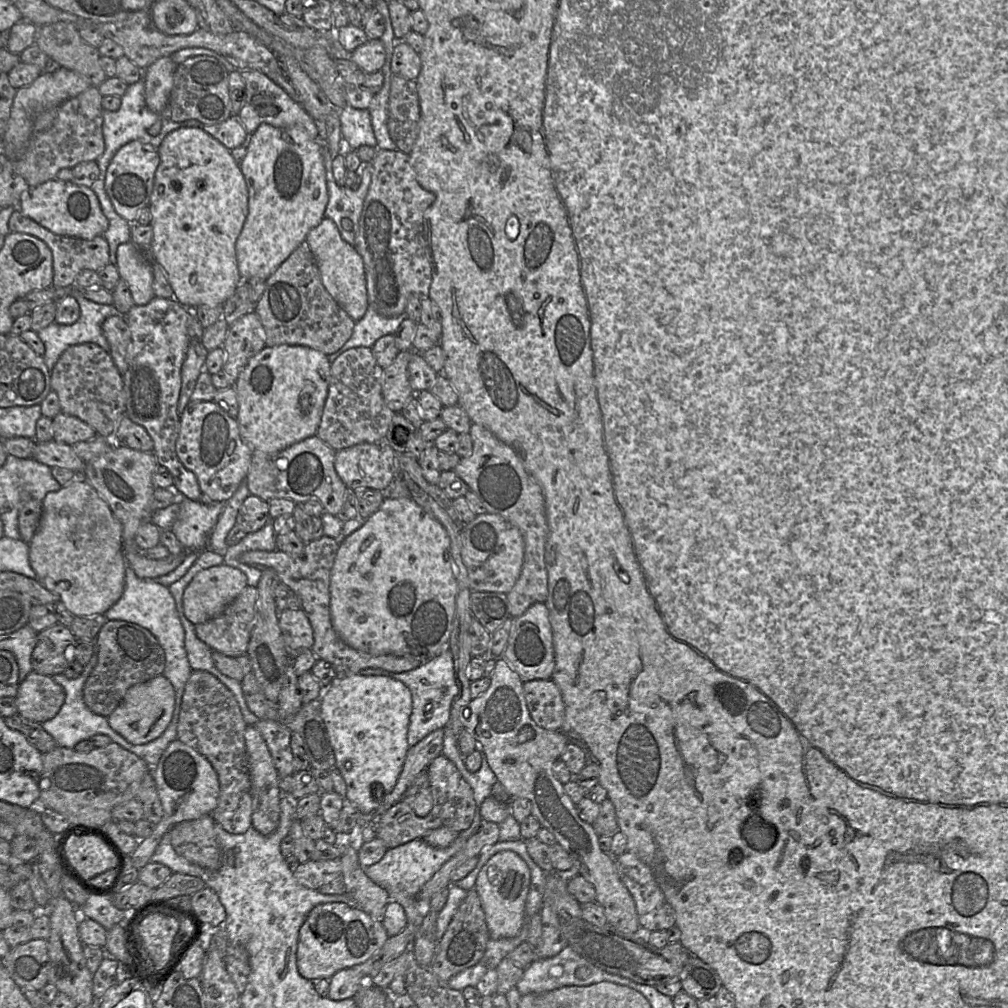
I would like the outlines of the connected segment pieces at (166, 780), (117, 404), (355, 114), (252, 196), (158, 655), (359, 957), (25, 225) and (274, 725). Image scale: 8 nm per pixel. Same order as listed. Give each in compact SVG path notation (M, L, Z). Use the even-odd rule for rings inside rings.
M176 739L162 754L158 764L152 768L156 789L163 807L163 817L154 827L151 835L140 839L131 854L133 865L142 869L151 861L151 857L164 834L176 824L211 815L217 806L220 786L218 775L211 763L195 749Z
M92 342L68 347L51 369L50 383L52 390L57 393L61 412L81 419L95 429L97 436L112 439L113 441L118 423L122 416L125 415L125 393L122 376L109 352Z
M346 105L338 110L345 148L356 150L360 146L377 146L368 109L356 109Z
M262 123L255 132L250 135L247 153L240 163L239 167L243 173L247 191L248 191L248 215L244 222L241 233L236 241L236 257L239 273L243 281L248 281L253 277L263 280L273 274L277 268L290 256L290 254L304 241L308 232L316 227L325 217L325 208L328 202L328 192L326 185L326 175L324 159L322 155L322 145L320 140L309 138L306 132L299 127L290 127L288 129L276 128L270 124Z
M124 620L106 621L96 638L97 662L83 686L83 701L93 713L108 717L120 704L127 690L161 675L165 667L164 650L146 628Z
M326 903L315 906L299 930L297 969L313 982L329 980L343 969L362 964L377 953L388 939L382 922L346 903Z
M15 210L9 217L8 229L10 232L20 232L33 235L42 240L47 245L52 254L52 287L54 289L72 288L77 275L81 271L88 269L97 272L104 268L106 265L110 264L109 245L103 236L97 236L93 239L86 240L54 234L32 219L24 216L19 210Z
M259 720L253 725L265 740L279 776L294 775L291 730L281 721Z

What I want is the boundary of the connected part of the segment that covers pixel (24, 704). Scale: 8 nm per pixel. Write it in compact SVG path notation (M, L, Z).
M32 670L20 682L15 701L18 714L30 721L43 723L59 712L65 701L65 691L51 676Z

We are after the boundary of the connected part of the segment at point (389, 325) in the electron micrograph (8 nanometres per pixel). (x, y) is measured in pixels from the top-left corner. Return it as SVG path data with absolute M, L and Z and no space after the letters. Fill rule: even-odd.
M368 306L362 319L355 322L350 339L337 352L327 355L329 362L334 362L339 355L348 349L357 347L372 348L379 338L385 335L394 335L405 318L407 318L406 315L384 317L373 307Z

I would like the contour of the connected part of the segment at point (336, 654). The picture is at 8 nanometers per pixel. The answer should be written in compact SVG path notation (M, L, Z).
M322 536L305 544L300 556L291 556L280 550L250 550L239 556L239 561L261 571L273 569L280 580L289 586L301 599L302 610L306 613L313 629L314 643L312 652L318 659L328 662L335 671L335 679L359 674L367 668L377 668L393 673L407 672L422 663L416 659L399 657L392 654L371 654L348 646L333 628L330 616L330 577L331 570L340 546L340 542L328 536Z

